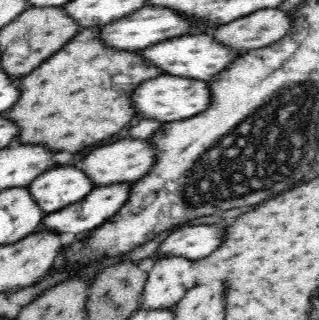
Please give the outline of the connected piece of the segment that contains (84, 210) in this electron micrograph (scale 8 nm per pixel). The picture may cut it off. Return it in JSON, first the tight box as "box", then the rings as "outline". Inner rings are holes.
{"box":[39,181,131,233],"outline":[[[131,181],[94,187],[83,200],[45,214],[39,228],[55,233],[90,233],[113,217],[129,199]]]}

